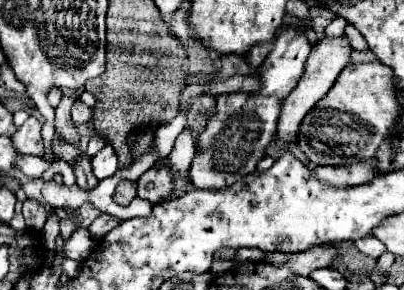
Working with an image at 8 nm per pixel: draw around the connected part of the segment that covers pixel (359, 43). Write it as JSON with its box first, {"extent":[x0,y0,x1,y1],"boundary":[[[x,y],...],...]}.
{"extent":[346,25,369,51],"boundary":[[[346,25],[346,31],[348,35],[352,35],[352,48],[359,51],[366,51],[369,49],[368,44],[364,37],[360,35],[360,31],[356,31],[356,27],[352,25]]]}

